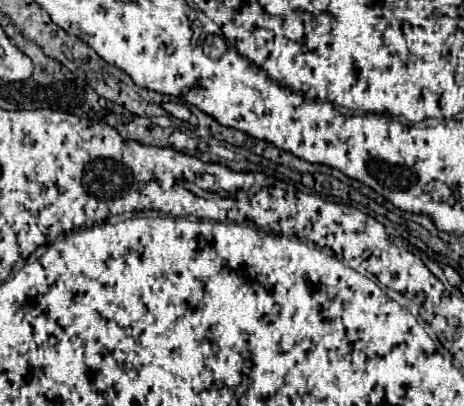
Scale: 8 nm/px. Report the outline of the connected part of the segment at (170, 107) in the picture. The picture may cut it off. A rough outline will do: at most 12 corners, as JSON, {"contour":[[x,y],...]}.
{"contour":[[168,102],[161,105],[172,117],[188,121],[191,112],[186,104]]}

